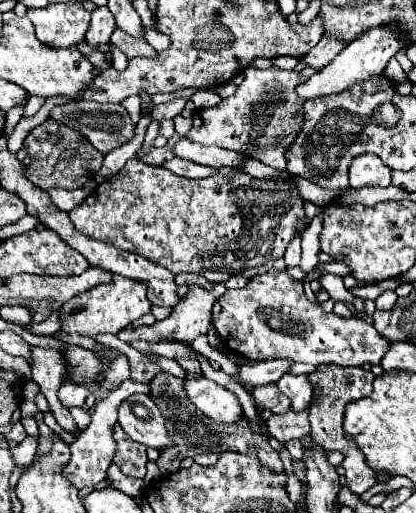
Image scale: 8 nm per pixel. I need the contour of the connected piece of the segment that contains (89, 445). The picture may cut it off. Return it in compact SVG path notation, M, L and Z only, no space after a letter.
M124 380L124 384L120 384L118 390L110 392L106 398L102 398L100 402L96 402L94 412L92 412L92 422L90 426L78 436L78 440L74 444L70 444L72 450L72 460L70 464L64 468L64 476L76 486L76 488L84 488L84 486L96 486L98 482L102 482L106 478L106 470L112 464L114 452L116 452L116 442L112 440L112 426L116 424L118 416L118 408L120 404L132 396L132 394L150 394L150 384L146 382L134 382L134 380Z

